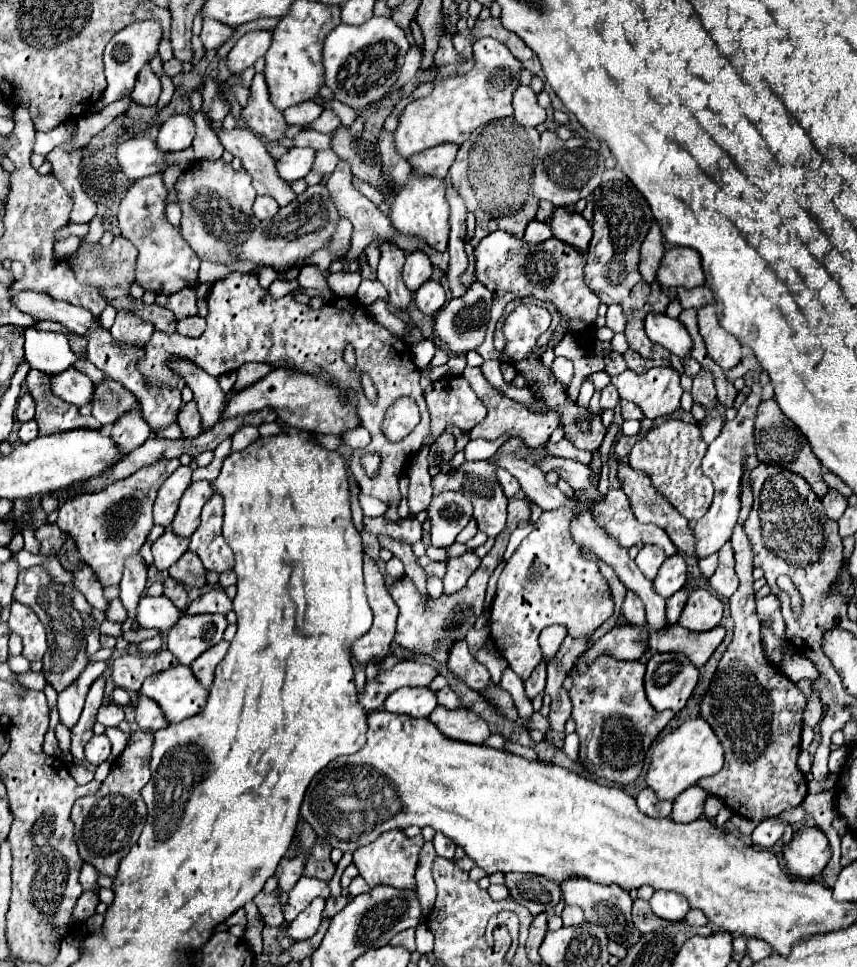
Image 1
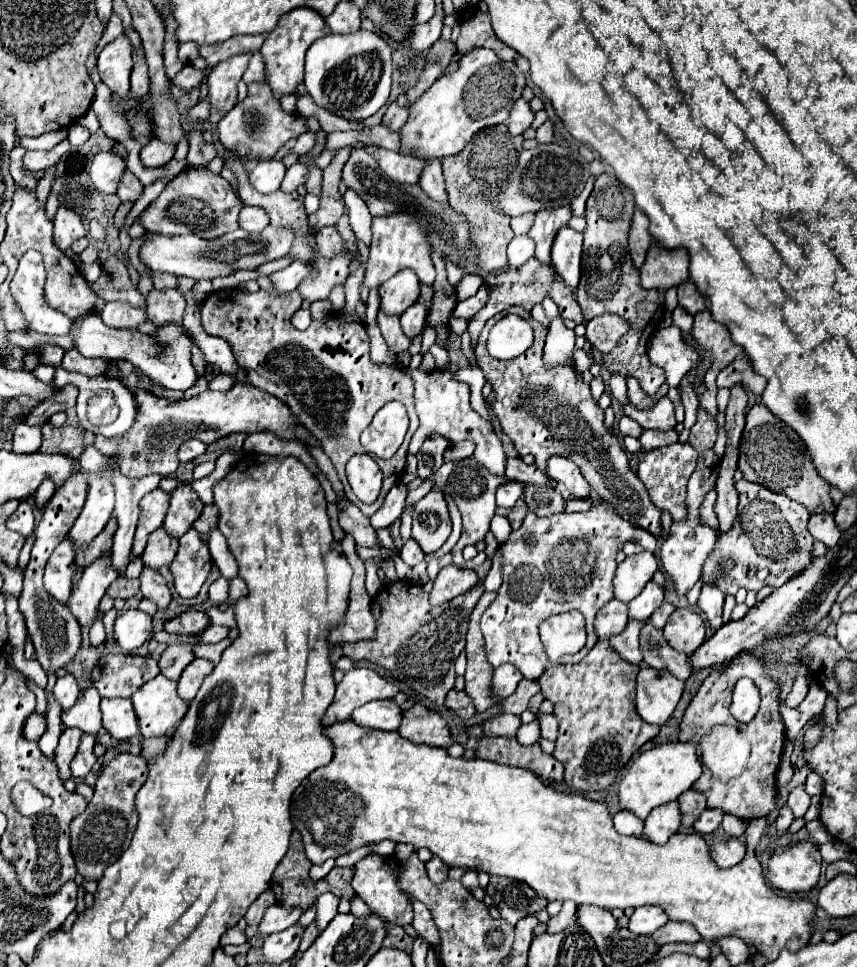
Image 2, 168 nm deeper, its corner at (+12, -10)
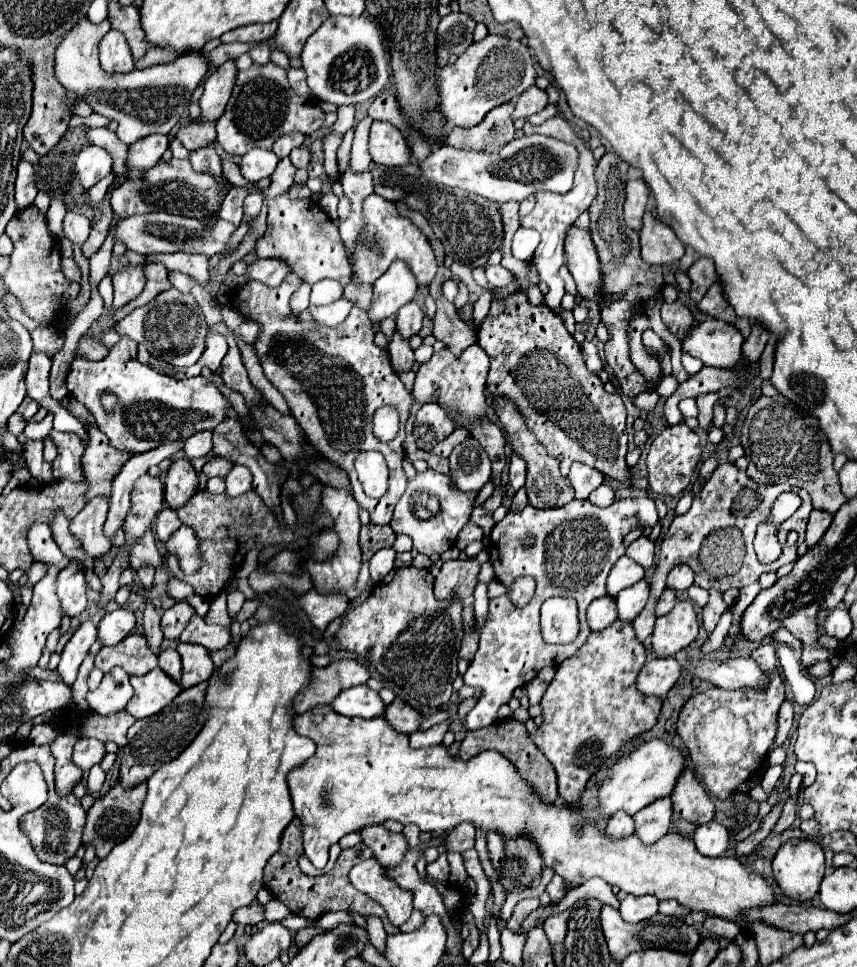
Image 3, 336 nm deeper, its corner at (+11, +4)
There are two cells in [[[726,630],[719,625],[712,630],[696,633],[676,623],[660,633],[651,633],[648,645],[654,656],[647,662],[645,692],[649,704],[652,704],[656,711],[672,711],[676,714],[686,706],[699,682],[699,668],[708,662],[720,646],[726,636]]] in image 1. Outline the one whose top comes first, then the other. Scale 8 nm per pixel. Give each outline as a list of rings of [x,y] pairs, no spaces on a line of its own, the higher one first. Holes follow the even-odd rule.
[[[678,623],[660,633],[651,633],[648,640],[649,650],[653,653],[677,652],[686,655],[692,664],[702,667],[714,654],[726,636],[724,626],[715,626],[706,632],[692,632]]]
[[[677,652],[654,653],[647,662],[645,692],[656,711],[680,712],[699,682],[699,668]]]

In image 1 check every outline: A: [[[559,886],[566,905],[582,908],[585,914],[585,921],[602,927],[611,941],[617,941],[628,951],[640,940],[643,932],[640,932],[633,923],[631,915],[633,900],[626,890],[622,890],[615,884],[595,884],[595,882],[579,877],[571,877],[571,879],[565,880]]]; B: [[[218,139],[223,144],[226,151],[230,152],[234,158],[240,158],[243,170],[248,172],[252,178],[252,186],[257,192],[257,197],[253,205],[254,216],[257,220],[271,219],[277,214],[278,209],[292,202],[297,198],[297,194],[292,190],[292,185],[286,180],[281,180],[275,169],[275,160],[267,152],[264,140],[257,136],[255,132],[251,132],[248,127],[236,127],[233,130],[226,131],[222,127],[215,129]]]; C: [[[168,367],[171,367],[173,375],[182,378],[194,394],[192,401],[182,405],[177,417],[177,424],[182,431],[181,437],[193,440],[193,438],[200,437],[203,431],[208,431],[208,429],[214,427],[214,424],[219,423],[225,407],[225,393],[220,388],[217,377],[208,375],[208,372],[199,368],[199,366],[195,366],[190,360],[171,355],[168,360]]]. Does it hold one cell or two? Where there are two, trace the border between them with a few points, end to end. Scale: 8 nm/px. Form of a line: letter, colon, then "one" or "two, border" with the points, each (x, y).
A: one
B: two, border (257, 195), (270, 195), (280, 207)
C: two, border (193, 398), (200, 415), (203, 430)

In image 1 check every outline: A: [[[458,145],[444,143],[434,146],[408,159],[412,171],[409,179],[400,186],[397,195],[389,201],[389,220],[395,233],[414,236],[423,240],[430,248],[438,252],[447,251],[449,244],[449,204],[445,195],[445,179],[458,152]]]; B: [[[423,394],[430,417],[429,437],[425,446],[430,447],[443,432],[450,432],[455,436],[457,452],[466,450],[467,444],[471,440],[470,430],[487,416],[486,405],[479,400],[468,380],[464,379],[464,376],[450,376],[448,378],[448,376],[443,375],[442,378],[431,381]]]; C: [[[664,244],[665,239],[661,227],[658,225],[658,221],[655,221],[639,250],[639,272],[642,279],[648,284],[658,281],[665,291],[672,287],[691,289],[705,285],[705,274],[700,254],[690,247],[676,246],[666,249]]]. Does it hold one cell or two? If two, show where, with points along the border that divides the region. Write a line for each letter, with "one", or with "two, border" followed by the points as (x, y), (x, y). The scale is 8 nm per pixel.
A: two, border (412, 171), (420, 175), (427, 174), (444, 179)
B: two, border (445, 431), (451, 424), (468, 433)
C: two, border (667, 249), (659, 259), (659, 265), (655, 271), (656, 280)

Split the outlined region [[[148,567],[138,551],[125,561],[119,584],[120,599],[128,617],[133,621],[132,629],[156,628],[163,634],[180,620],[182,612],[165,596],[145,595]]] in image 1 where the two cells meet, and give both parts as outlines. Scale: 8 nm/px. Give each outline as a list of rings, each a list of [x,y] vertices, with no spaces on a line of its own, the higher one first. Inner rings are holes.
[[[138,551],[135,555],[126,559],[119,584],[119,598],[128,612],[128,617],[133,621],[132,629],[134,631],[140,629],[140,625],[136,622],[136,607],[138,607],[140,599],[146,594],[147,571],[148,567],[145,560],[142,558],[140,551]]]
[[[144,595],[136,607],[136,622],[140,628],[156,628],[163,634],[180,620],[182,612],[165,596]]]

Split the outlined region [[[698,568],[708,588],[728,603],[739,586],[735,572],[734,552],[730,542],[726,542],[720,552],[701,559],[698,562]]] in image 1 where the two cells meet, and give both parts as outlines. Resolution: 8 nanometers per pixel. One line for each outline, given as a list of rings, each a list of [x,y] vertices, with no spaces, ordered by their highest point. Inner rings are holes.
[[[726,542],[718,553],[718,565],[712,577],[706,582],[708,588],[714,591],[724,602],[738,589],[739,580],[735,572],[735,558],[730,542]]]
[[[718,553],[712,554],[704,559],[701,559],[698,562],[698,568],[700,569],[701,576],[705,579],[705,582],[708,581],[709,578],[712,577],[714,571],[716,570],[718,565]]]

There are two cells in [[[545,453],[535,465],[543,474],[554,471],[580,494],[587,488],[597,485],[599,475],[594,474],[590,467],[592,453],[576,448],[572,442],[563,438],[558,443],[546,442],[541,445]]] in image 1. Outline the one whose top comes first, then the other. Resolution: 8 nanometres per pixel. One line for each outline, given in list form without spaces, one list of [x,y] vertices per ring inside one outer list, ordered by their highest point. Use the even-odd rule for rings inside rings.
[[[563,438],[563,440],[560,440],[558,443],[546,442],[546,444],[541,445],[541,450],[547,455],[562,459],[572,459],[584,465],[590,465],[590,462],[592,462],[592,453],[588,450],[576,448],[576,446],[569,440],[566,440],[566,438]]]
[[[544,454],[543,458],[540,458],[535,465],[542,470],[543,474],[556,472],[558,477],[570,484],[576,494],[580,494],[598,483],[599,475],[593,473],[590,465],[584,465],[572,459],[562,459]]]

